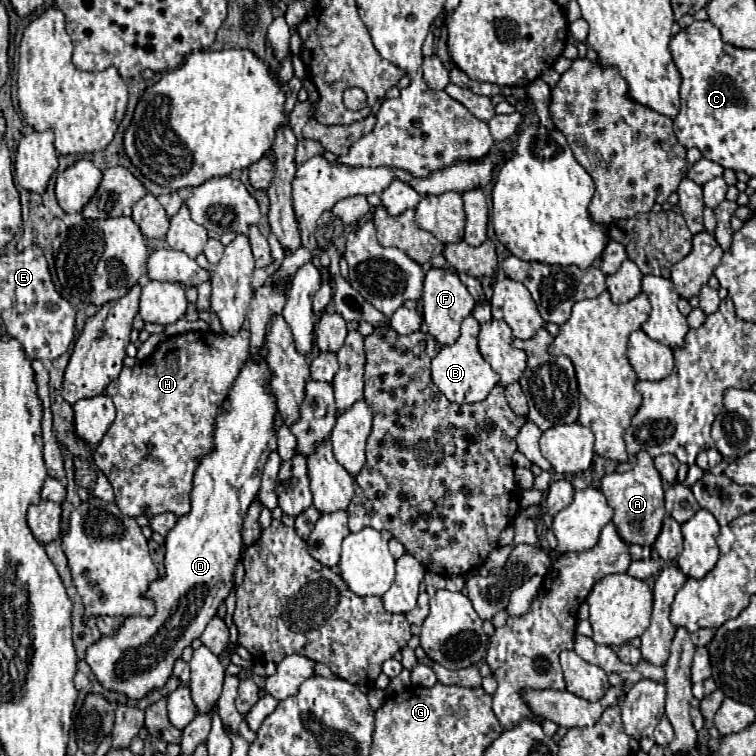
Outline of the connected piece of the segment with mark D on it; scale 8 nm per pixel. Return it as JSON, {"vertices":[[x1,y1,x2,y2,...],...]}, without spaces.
{"vertices":[[262,346,258,352,258,360,248,358,234,380,226,404,218,412,214,424,214,448,200,460,196,474,194,474,194,488,190,494,192,510,186,516,180,516,176,526,166,534,166,576,158,578,150,584,144,592,156,606,154,616,150,618,124,618,118,630,112,636,102,636,86,650,86,662,96,674,98,682,112,692,120,692,130,700,142,700,152,690,164,688,172,674,174,662,182,656,182,650,192,644,192,640,200,638,204,626,216,616,220,604,230,596,234,590,234,572,236,564,240,562,240,554,244,548,242,538,242,522,248,514,252,502,258,500,260,492,260,478,262,468,268,460,268,454,276,450,276,396,272,394,270,386,270,370,266,362,268,348]]}

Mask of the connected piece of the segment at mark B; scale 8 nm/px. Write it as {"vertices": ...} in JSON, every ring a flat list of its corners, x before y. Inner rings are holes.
{"vertices":[[472,316,464,318,458,340,452,346,442,346,438,356,432,360,432,382,450,402,456,402,456,404,482,402,500,380,496,378,496,372,492,370,492,366,478,352,478,342,476,342,478,332,480,332,478,320,474,320]]}

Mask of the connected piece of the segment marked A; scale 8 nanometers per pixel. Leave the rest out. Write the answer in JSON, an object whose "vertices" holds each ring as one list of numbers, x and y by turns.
{"vertices":[[640,452,636,454,636,466,628,472,612,472,602,478,600,490,604,492,608,504,614,510,612,522,616,524,622,540,626,544,642,544,642,546,652,546,656,536,660,534,662,520,666,516,664,510,664,490,662,490,662,478,658,470,654,468,654,460,646,454]]}

